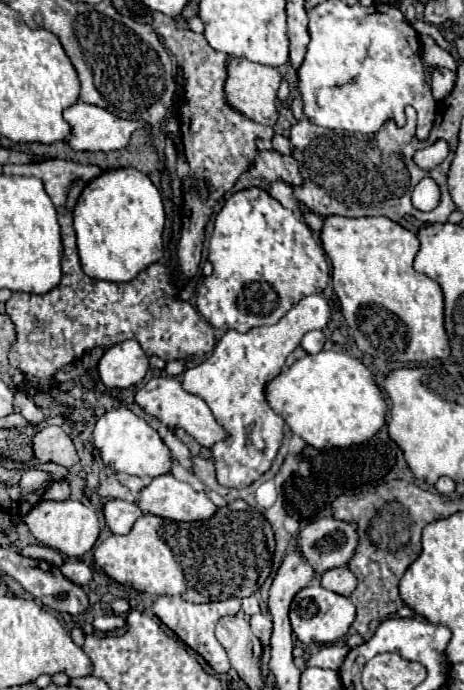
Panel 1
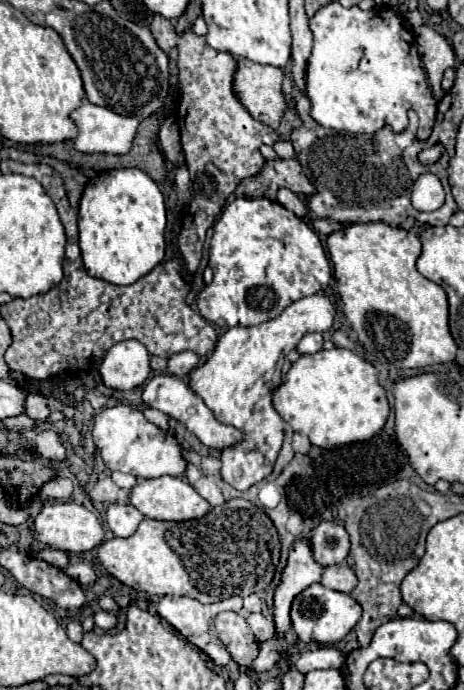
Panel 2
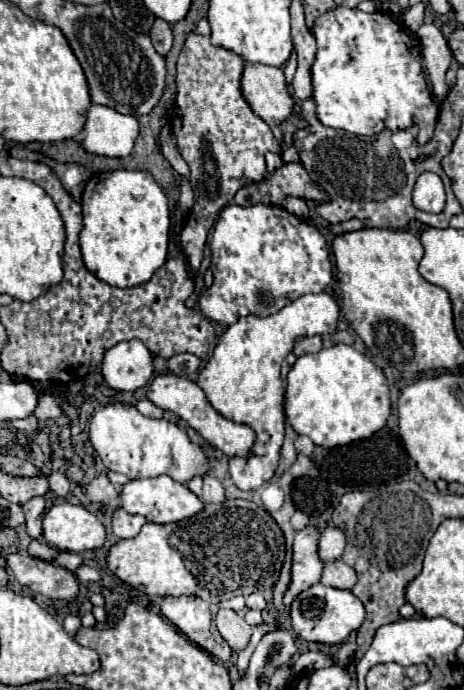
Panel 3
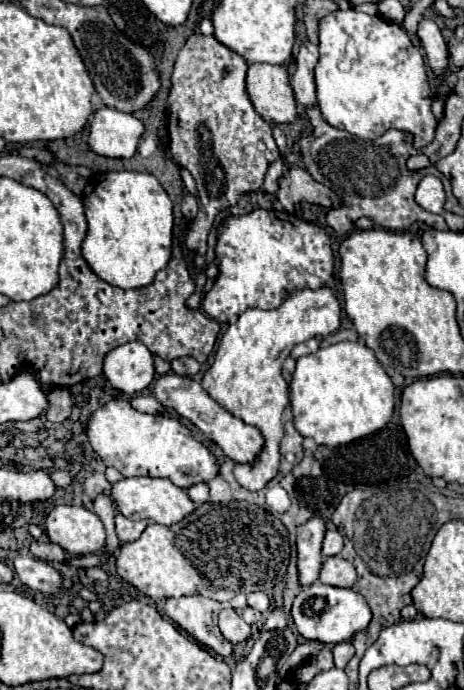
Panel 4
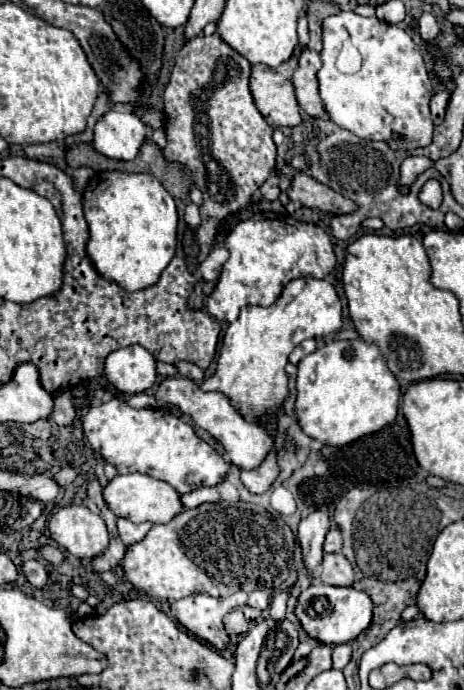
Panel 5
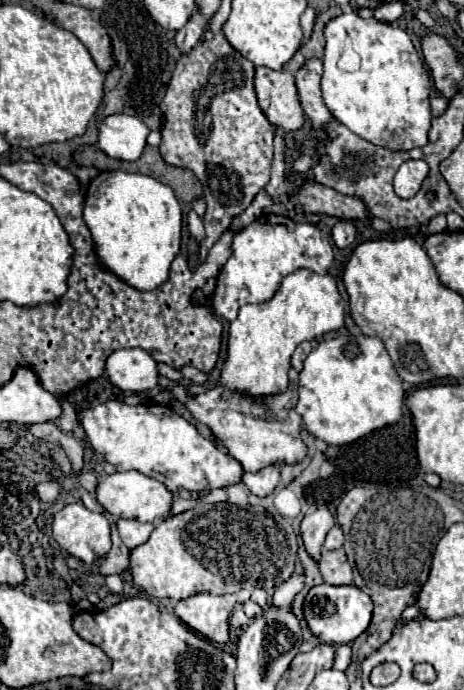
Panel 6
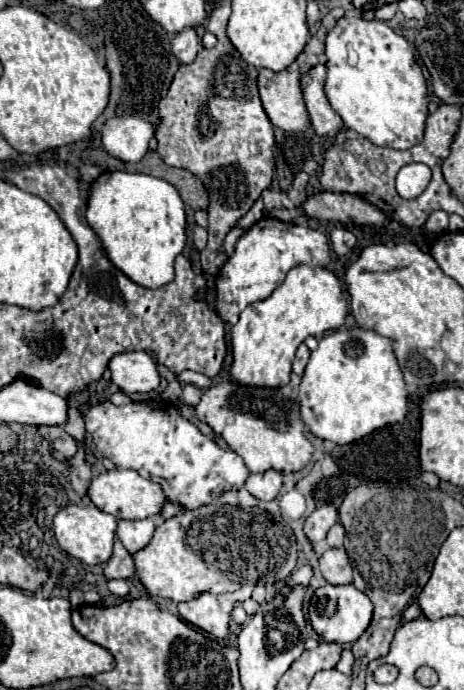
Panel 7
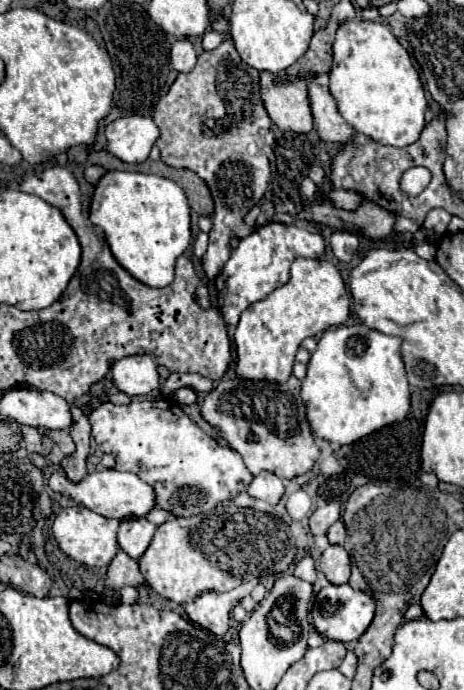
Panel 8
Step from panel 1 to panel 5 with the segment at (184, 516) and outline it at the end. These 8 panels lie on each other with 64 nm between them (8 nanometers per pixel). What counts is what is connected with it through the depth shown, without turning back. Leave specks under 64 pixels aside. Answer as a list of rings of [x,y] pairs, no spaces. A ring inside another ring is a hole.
[[[132,472],[132,474],[124,474],[124,476],[116,476],[112,478],[104,490],[104,500],[108,504],[108,508],[122,518],[128,518],[132,522],[152,522],[152,524],[166,524],[168,520],[172,520],[172,516],[176,516],[178,512],[182,512],[182,504],[180,504],[180,496],[178,492],[156,478],[150,478],[146,474],[140,472]]]

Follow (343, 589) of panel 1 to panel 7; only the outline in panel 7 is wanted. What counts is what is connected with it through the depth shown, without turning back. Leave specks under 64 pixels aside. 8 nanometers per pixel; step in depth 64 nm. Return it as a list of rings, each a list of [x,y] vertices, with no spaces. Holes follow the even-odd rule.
[[[328,548],[320,556],[320,572],[330,584],[350,584],[352,566],[344,548]]]

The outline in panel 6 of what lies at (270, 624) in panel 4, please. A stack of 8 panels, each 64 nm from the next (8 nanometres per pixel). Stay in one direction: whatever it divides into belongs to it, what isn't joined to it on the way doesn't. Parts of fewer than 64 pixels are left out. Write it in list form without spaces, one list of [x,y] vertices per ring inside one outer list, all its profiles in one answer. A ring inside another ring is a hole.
[[[294,574],[290,580],[286,580],[284,584],[280,584],[276,588],[272,604],[274,606],[288,606],[302,588],[304,588],[304,574]]]

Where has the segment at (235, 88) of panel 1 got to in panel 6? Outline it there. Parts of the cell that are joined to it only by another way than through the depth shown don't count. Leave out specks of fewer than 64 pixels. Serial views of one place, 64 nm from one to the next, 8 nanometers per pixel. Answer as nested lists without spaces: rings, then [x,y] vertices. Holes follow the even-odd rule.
[[[326,12],[318,14],[316,18],[316,24],[314,24],[314,32],[310,36],[310,40],[296,52],[296,56],[282,68],[282,70],[270,70],[270,68],[256,68],[256,78],[254,78],[254,88],[256,88],[256,94],[258,94],[258,104],[262,108],[262,112],[266,114],[266,118],[274,124],[274,126],[280,126],[288,132],[294,132],[294,130],[300,130],[304,126],[304,112],[302,112],[302,106],[300,106],[300,96],[298,96],[298,90],[296,90],[296,72],[304,66],[304,62],[308,58],[318,58],[322,60],[324,56],[324,28],[326,26]]]

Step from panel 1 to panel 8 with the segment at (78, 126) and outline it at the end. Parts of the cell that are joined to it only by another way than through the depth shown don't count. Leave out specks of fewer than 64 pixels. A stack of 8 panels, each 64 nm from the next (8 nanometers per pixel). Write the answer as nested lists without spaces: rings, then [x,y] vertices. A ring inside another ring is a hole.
[[[126,116],[106,126],[106,138],[108,152],[122,162],[140,164],[148,160],[152,146],[160,138],[160,130],[150,116]]]

